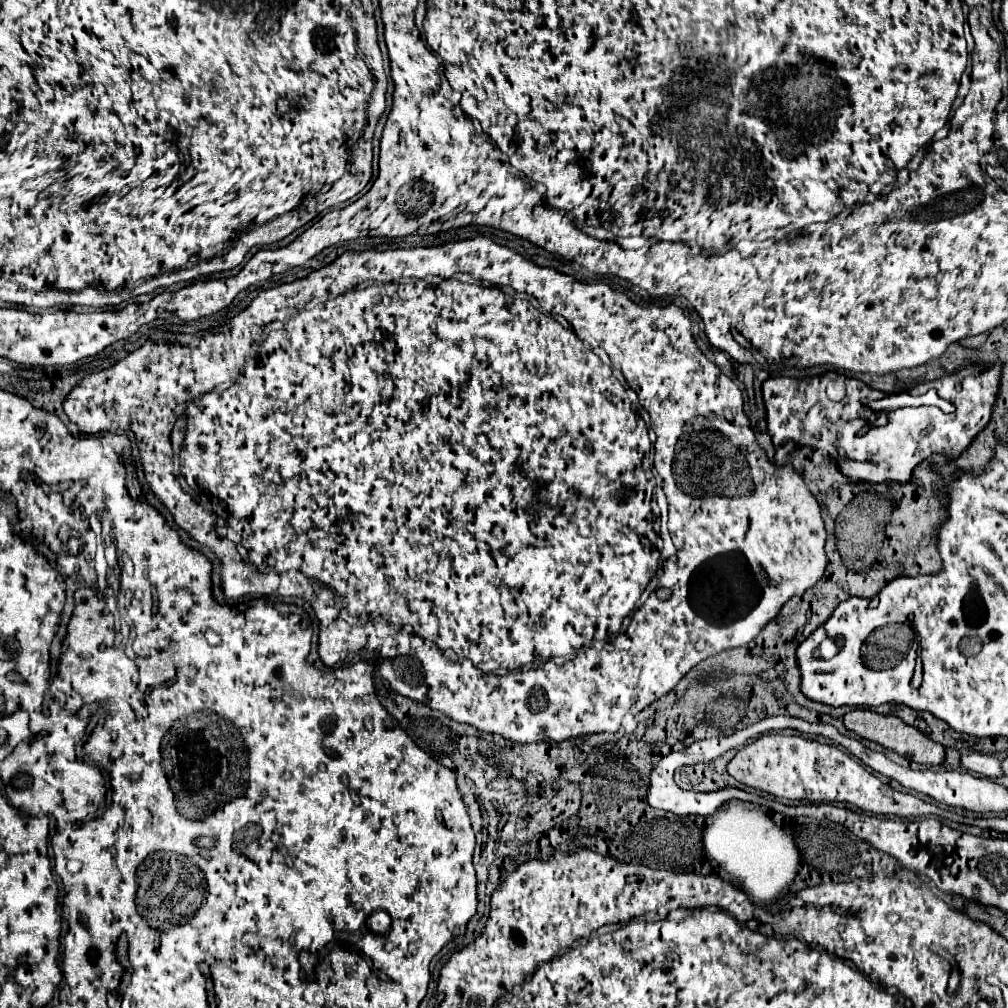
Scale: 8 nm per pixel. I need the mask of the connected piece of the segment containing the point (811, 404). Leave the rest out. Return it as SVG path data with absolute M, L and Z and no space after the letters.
M964 367L944 379L936 379L914 389L918 395L928 389L936 389L938 397L954 403L954 413L946 415L938 407L900 409L892 413L890 425L872 429L862 437L856 435L860 427L854 425L854 421L862 423L868 417L868 409L864 409L860 401L830 401L826 397L826 385L832 375L834 373L806 379L766 379L762 383L766 431L776 449L782 449L786 443L796 443L800 449L808 447L810 451L826 453L834 461L834 467L850 481L874 485L888 481L908 483L918 463L930 459L932 455L956 459L988 423L988 413L992 409L992 401L996 399L1000 367Z

